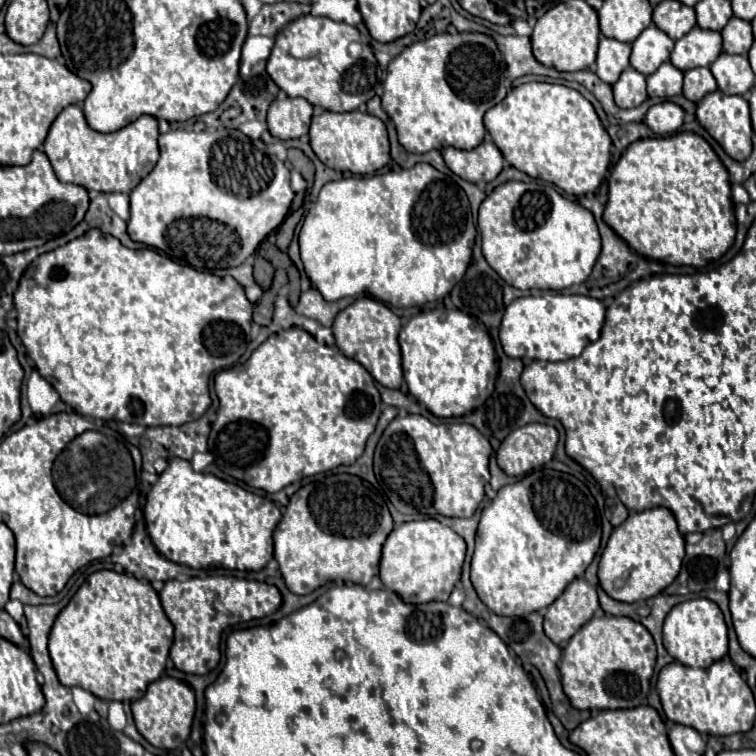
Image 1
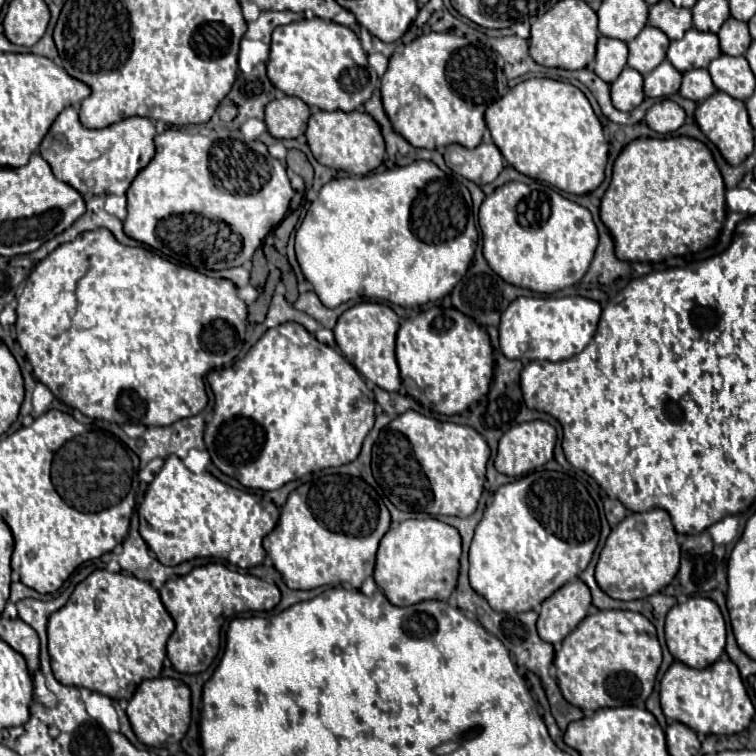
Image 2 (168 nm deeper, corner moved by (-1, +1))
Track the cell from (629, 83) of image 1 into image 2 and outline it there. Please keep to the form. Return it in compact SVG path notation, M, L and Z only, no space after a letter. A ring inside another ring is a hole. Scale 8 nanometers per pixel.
M627 66L619 74L619 78L611 84L611 98L613 98L613 106L617 110L623 110L623 112L635 110L645 98L643 76L637 70Z

